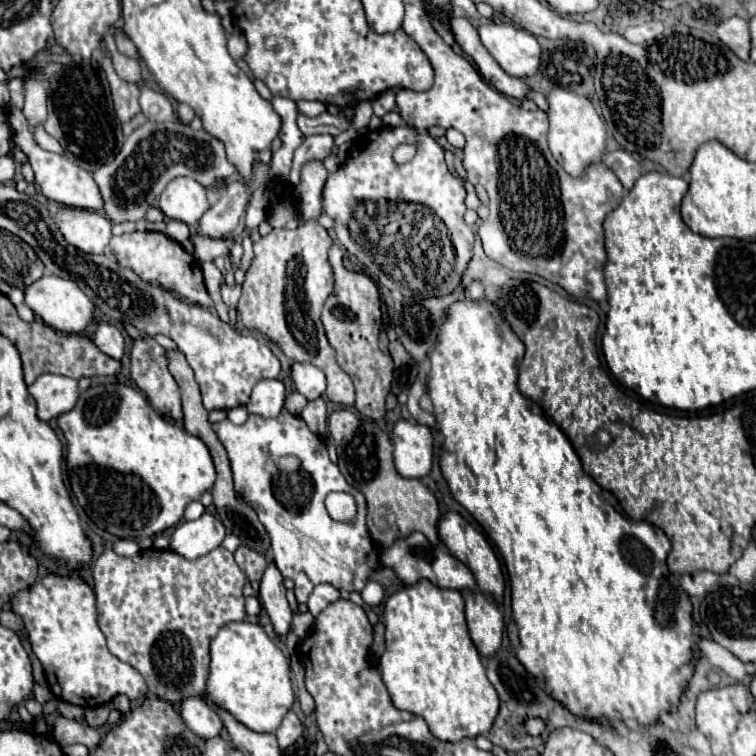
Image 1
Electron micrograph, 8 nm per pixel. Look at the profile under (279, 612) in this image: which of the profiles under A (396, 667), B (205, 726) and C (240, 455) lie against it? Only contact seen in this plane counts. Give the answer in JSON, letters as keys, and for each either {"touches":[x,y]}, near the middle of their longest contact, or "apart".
{"A":"apart","B":"apart","C":{"touches":[278,570]}}

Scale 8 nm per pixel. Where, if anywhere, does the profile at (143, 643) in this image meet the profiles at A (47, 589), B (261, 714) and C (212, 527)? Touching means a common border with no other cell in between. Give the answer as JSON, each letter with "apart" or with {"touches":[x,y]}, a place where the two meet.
{"A":{"touches":[109,649]},"B":{"touches":[210,656]},"C":{"touches":[194,558]}}

